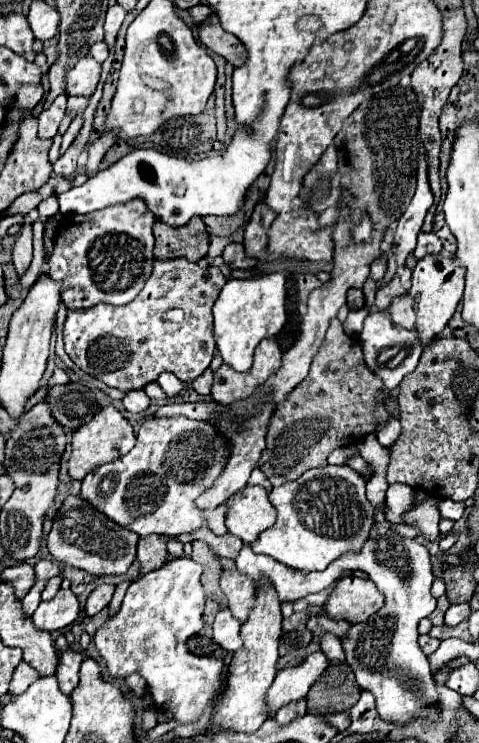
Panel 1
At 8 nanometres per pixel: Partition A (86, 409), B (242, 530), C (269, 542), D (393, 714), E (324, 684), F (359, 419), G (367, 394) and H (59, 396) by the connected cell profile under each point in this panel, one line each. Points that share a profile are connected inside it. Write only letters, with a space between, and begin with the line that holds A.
A H
B
C
D
E
F G

